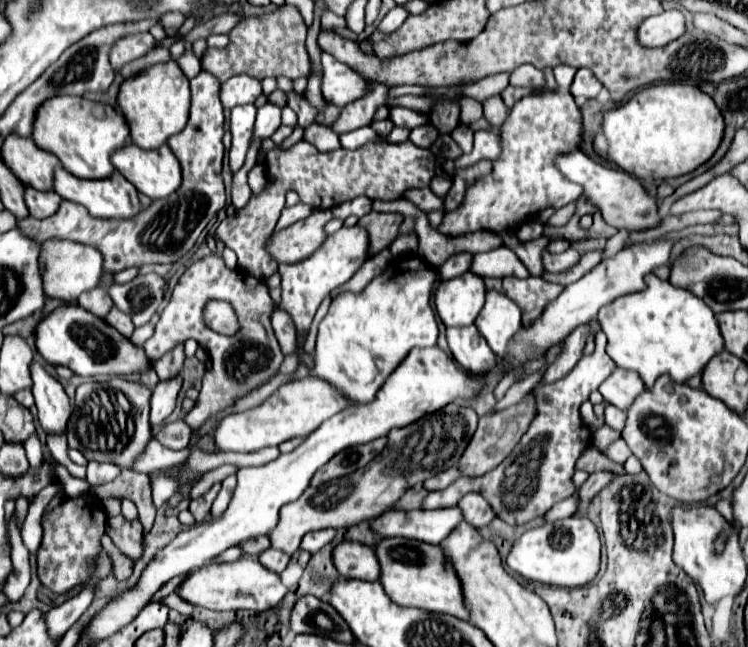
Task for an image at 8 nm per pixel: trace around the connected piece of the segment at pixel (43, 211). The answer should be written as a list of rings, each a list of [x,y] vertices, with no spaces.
[[[33,187],[25,189],[25,203],[29,207],[31,217],[35,217],[35,219],[51,217],[59,209],[61,201],[63,199],[55,191],[37,191]]]

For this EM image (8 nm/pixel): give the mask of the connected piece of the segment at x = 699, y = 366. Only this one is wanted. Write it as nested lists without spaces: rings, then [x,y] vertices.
[[[653,273],[645,275],[645,283],[645,291],[617,297],[599,311],[597,319],[607,335],[607,355],[617,367],[639,373],[647,389],[663,373],[669,373],[677,383],[685,383],[685,379],[699,375],[713,355],[723,351],[715,313],[691,291],[677,289]]]

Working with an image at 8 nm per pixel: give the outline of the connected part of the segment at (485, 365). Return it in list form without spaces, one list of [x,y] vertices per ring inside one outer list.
[[[449,327],[445,335],[453,357],[461,367],[477,373],[485,373],[495,367],[497,357],[489,351],[485,339],[481,339],[477,327]]]

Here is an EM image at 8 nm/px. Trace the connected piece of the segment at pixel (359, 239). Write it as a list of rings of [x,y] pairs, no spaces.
[[[355,225],[355,227],[341,227],[337,233],[327,235],[325,243],[321,243],[321,247],[311,255],[311,259],[303,259],[301,263],[291,265],[279,265],[283,285],[283,299],[279,307],[293,317],[297,331],[305,331],[311,327],[311,321],[321,301],[335,287],[347,283],[367,259],[369,259],[369,235],[363,227]]]

